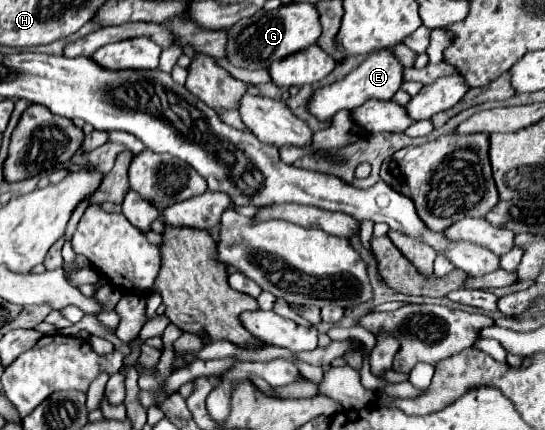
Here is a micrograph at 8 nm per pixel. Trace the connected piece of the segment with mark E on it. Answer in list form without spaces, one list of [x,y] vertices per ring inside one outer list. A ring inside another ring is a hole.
[[[382,50],[382,52],[374,52],[370,54],[356,70],[352,70],[350,74],[346,74],[342,80],[336,80],[328,86],[320,86],[312,92],[306,108],[308,112],[320,120],[320,122],[328,122],[338,110],[348,110],[352,112],[354,108],[362,106],[366,100],[390,100],[400,84],[402,84],[402,70],[404,66],[392,56],[392,52],[388,50]]]

